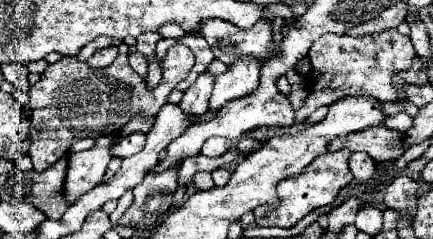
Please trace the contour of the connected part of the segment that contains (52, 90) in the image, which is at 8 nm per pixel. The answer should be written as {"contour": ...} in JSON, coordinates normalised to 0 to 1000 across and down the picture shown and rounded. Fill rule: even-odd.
{"contour":[[[402,188],[388,205],[374,255],[374,339],[360,381],[342,381],[328,322],[300,280],[291,230],[273,230],[268,255],[240,289],[212,289],[199,264],[180,264],[171,238],[148,238],[143,255],[111,272],[92,314],[92,339],[69,372],[69,657],[83,715],[97,715],[129,682],[139,657],[157,649],[162,590],[180,590],[189,565],[236,565],[273,556],[309,481],[360,481],[383,431],[383,406],[411,339],[439,305],[448,272],[448,230],[425,188]],[[194,347],[208,356],[194,356]],[[212,481],[217,515],[189,490]]]}

